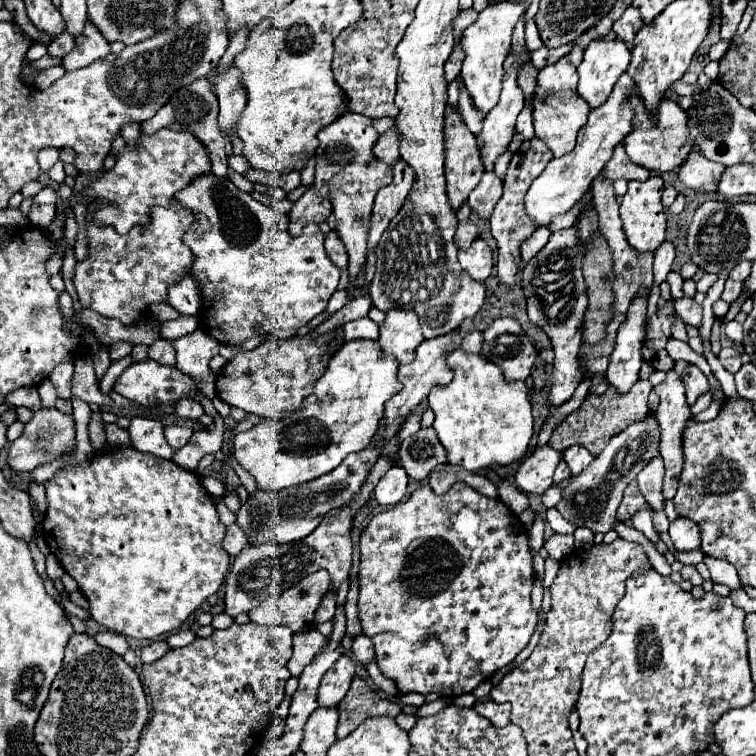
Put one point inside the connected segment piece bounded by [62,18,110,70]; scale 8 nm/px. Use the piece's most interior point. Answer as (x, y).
(91, 46)

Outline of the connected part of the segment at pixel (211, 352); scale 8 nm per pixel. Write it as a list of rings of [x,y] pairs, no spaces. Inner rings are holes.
[[[200,330],[174,340],[176,368],[182,374],[194,378],[194,384],[208,400],[216,398],[216,390],[214,390],[216,376],[212,374],[208,364],[218,354],[218,350],[220,350],[220,344]]]

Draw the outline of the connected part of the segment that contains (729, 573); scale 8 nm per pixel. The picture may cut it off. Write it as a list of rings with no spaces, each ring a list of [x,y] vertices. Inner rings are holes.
[[[706,556],[704,558],[704,564],[708,566],[708,570],[712,574],[712,582],[726,584],[728,588],[740,588],[738,572],[736,572],[736,568],[730,562],[718,560],[718,558],[712,558],[712,556]]]

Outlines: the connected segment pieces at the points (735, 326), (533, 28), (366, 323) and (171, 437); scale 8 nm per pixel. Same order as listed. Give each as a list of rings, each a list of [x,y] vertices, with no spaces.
[[[732,320],[728,326],[726,326],[726,336],[736,342],[736,344],[742,344],[742,338],[744,338],[744,330],[742,330],[742,324]]]
[[[534,19],[526,23],[526,46],[530,50],[538,50],[540,46],[544,46],[540,40],[539,30]]]
[[[358,318],[354,322],[344,324],[342,328],[344,340],[378,340],[378,324],[370,318]]]
[[[166,426],[164,428],[164,436],[168,440],[168,444],[174,448],[174,450],[180,450],[182,446],[188,444],[190,436],[192,436],[192,430],[190,428],[180,428],[180,426]]]

